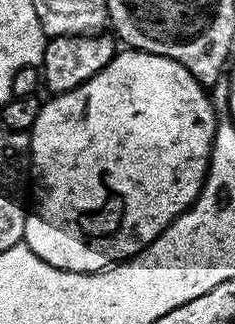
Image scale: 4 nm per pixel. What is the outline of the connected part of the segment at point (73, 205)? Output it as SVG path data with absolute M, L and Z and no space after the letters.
M122 49L112 57L112 61L108 61L108 65L104 65L104 69L100 69L100 73L88 77L88 81L81 83L76 89L47 98L29 132L32 167L36 175L38 171L43 185L46 186L46 192L43 193L38 208L35 211L33 208L32 213L26 217L24 242L30 246L32 253L48 261L48 265L65 271L103 271L121 260L133 259L135 255L140 254L177 215L184 213L194 204L202 188L202 182L206 179L214 130L218 124L214 107L206 95L209 95L207 88L198 83L196 77L192 77L192 73L184 69L184 65L163 55Z

